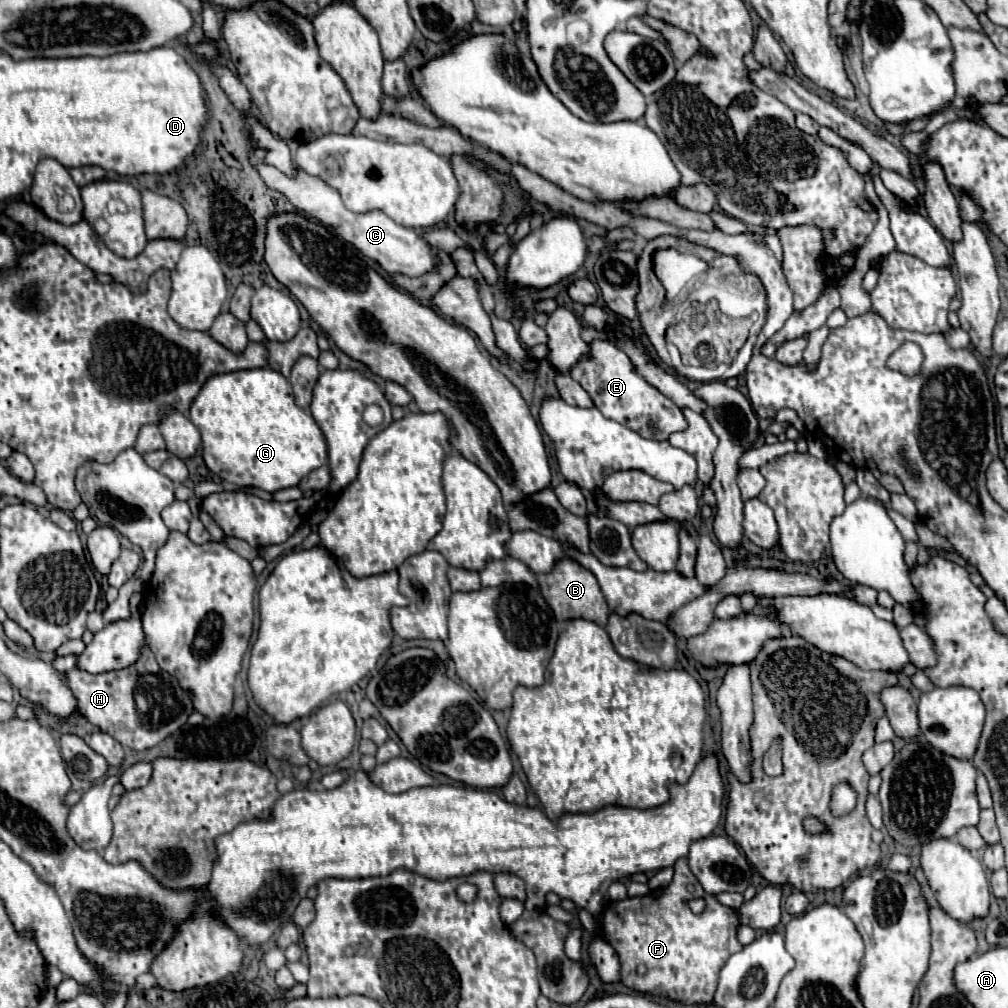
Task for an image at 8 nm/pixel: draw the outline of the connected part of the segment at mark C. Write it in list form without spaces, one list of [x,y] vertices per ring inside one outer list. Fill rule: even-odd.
[[[250,148],[250,162],[258,168],[258,172],[264,178],[268,188],[274,188],[274,190],[282,192],[298,210],[302,210],[302,212],[318,218],[320,222],[332,226],[348,244],[358,248],[364,256],[376,260],[388,274],[392,274],[392,276],[394,274],[404,274],[404,276],[410,276],[410,278],[418,278],[418,276],[424,276],[428,272],[438,270],[440,256],[420,232],[416,232],[412,228],[406,228],[406,226],[400,226],[398,222],[394,222],[384,212],[354,214],[342,204],[338,192],[334,192],[334,188],[330,188],[328,184],[322,184],[322,180],[318,180],[316,176],[308,176],[300,168],[298,168],[296,178],[282,176],[282,172],[278,172],[276,168],[266,166],[262,162],[262,156],[264,156],[262,150]]]

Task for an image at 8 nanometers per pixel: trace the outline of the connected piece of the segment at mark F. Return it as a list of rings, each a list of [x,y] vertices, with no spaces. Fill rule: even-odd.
[[[682,858],[674,864],[674,880],[662,888],[652,890],[648,896],[640,898],[626,898],[620,902],[608,902],[604,910],[598,914],[598,922],[602,926],[602,934],[608,944],[616,948],[620,954],[622,964],[622,984],[630,990],[636,990],[640,994],[650,994],[654,998],[668,998],[686,1006],[712,1006],[714,1004],[714,992],[718,984],[718,972],[722,964],[734,954],[740,952],[744,946],[738,942],[738,912],[722,906],[714,894],[704,892],[698,878],[690,872],[688,860]],[[692,898],[704,898],[706,900],[706,912],[696,916],[688,908],[688,900]]]

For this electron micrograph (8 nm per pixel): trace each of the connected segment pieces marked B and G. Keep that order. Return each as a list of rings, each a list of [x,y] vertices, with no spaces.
[[[564,558],[564,560],[560,560],[554,566],[554,572],[538,574],[536,578],[540,582],[542,596],[552,606],[554,616],[556,616],[558,622],[566,622],[566,620],[572,620],[572,618],[584,618],[584,620],[596,622],[598,626],[606,626],[608,624],[610,608],[608,608],[608,604],[606,604],[606,600],[602,596],[602,590],[598,586],[596,576],[590,570],[582,568],[574,560]]]
[[[272,368],[240,370],[212,376],[190,406],[190,420],[202,434],[202,456],[210,472],[240,488],[252,486],[272,494],[284,488],[298,486],[304,476],[328,462],[328,442],[320,426],[308,410],[302,410],[294,404],[290,382]]]

